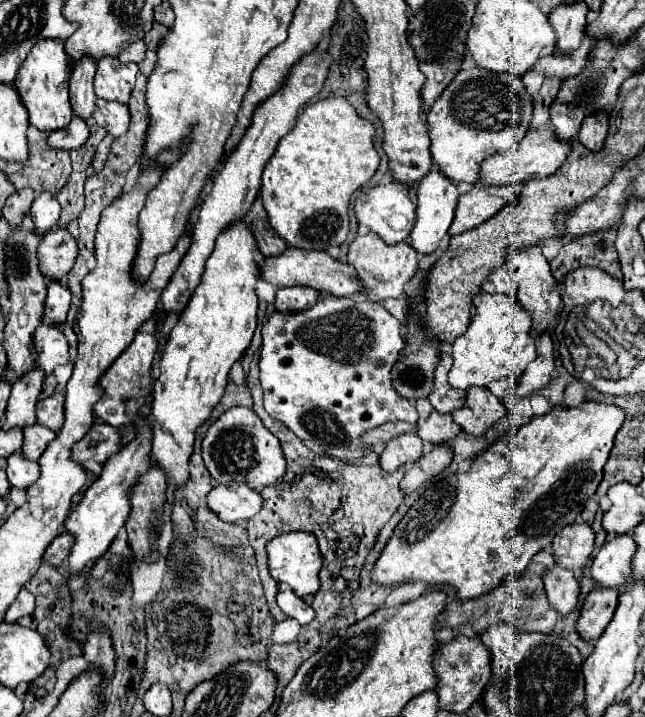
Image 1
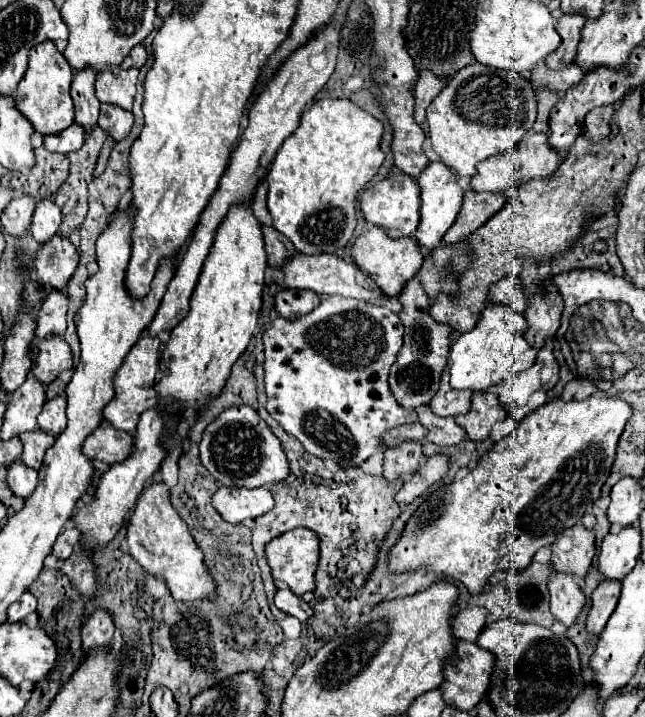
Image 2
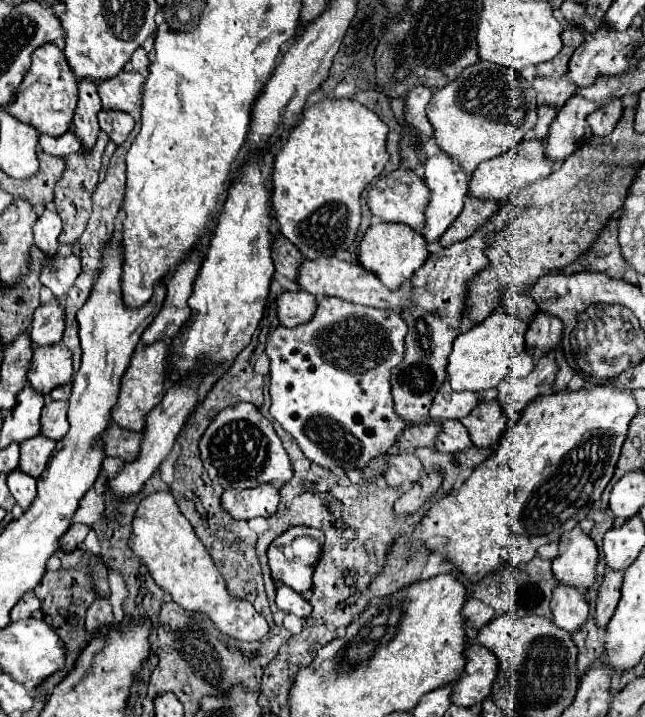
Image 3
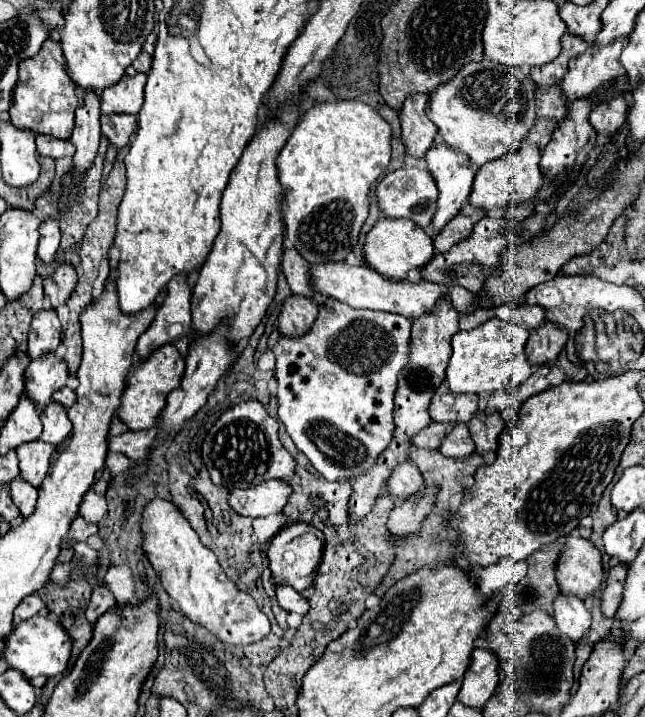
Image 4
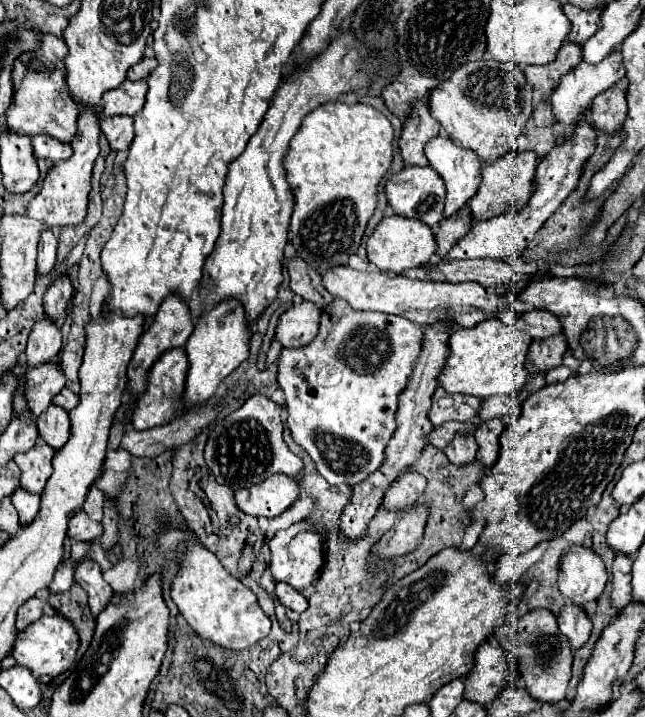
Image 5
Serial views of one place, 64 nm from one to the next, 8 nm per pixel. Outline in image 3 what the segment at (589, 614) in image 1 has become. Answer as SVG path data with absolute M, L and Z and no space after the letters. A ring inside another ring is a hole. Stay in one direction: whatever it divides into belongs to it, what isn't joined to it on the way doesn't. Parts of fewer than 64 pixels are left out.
M610 570L604 576L604 582L598 590L598 600L596 600L596 624L598 626L606 626L610 622L620 600L622 578L624 578L624 570Z

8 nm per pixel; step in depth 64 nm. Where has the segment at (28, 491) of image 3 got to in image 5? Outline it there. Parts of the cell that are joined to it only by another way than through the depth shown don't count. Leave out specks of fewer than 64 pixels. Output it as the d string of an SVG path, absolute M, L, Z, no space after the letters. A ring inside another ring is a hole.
M22 488L16 490L12 494L12 504L16 506L18 510L18 516L20 516L20 526L28 526L32 524L32 520L38 516L40 512L40 496L30 496L30 492L24 492Z

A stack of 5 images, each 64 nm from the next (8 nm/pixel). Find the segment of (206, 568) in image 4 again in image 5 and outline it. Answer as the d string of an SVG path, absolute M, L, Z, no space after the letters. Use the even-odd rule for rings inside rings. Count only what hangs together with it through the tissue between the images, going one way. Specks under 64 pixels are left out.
M168 530L160 534L158 550L184 552L180 562L180 574L172 582L170 596L174 604L178 606L180 614L186 618L186 622L192 626L192 630L198 636L226 650L240 652L240 650L246 650L248 646L254 646L258 640L270 634L270 618L258 606L256 594L248 586L244 586L240 580L236 580L232 574L228 574L218 562L218 558L200 542L196 542L190 536L190 532Z

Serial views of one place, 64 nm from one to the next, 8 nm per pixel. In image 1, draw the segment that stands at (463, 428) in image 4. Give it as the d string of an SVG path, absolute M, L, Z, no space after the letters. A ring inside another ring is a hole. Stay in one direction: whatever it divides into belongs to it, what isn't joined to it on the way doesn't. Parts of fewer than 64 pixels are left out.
M418 400L416 402L416 410L418 410L418 436L424 442L430 444L446 444L450 440L454 440L462 428L452 420L452 416L444 416L438 414L432 404L428 400Z

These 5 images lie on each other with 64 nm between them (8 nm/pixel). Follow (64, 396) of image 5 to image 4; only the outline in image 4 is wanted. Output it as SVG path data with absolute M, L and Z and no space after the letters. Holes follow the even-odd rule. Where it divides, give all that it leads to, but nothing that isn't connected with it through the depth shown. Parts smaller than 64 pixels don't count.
M64 386L64 388L60 388L58 392L52 394L52 400L58 402L58 404L62 404L62 406L66 406L66 408L70 408L70 406L74 406L74 402L76 402L76 392Z

